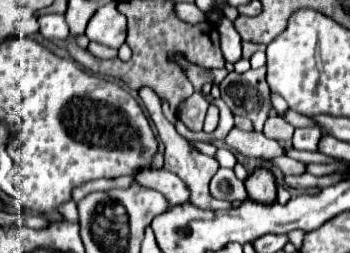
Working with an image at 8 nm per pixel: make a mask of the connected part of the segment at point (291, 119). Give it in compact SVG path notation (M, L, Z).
M286 109L286 113L280 115L280 117L282 117L284 121L288 121L290 125L294 125L294 127L314 127L314 125L316 125L310 117L304 117L304 115L300 115L300 113L292 111L292 109Z

